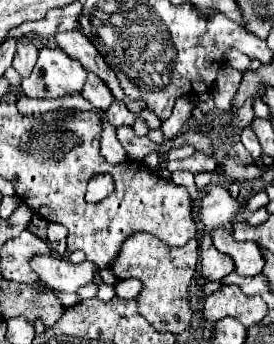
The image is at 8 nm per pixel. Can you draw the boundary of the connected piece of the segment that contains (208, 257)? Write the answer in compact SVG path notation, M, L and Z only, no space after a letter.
M209 234L201 238L201 274L205 280L219 282L223 276L227 276L233 270L231 256L221 254L215 246Z

